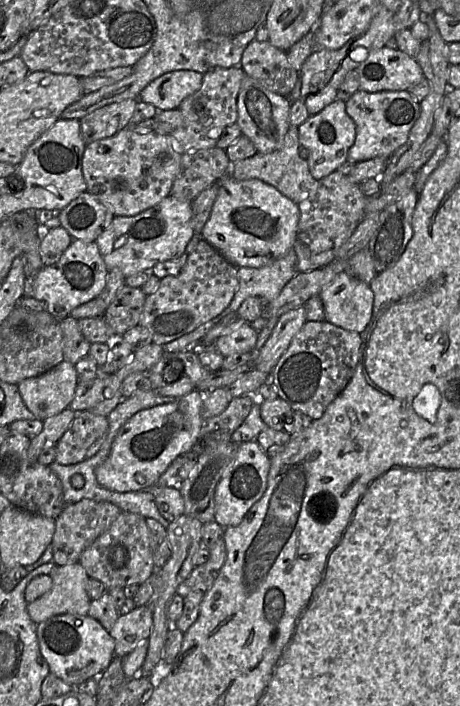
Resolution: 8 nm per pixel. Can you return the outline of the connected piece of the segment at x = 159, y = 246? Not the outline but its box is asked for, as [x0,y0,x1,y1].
[96,196,195,277]

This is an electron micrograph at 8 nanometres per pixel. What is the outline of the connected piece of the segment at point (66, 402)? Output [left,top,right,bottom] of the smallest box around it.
[18,360,78,420]

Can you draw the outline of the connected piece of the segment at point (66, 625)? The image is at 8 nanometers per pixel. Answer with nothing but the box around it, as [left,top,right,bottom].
[36,615,115,687]

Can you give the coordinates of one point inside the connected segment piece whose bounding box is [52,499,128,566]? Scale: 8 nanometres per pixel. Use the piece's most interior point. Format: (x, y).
(79, 524)

